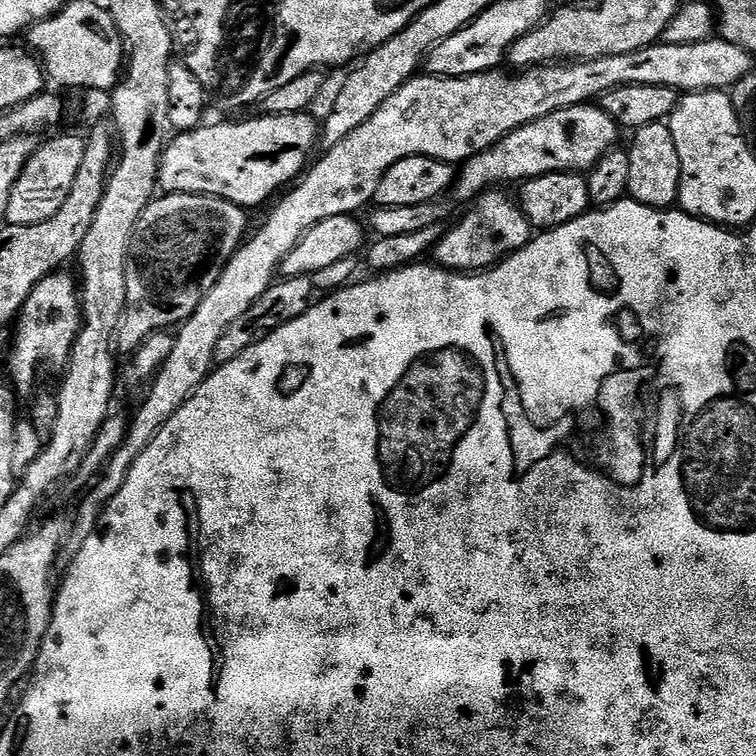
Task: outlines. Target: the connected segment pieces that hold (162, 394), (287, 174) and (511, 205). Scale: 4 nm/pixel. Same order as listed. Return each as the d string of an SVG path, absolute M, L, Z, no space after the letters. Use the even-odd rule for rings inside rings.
M713 38L690 45L668 45L657 42L642 50L634 50L630 54L614 54L597 60L546 64L512 74L516 76L507 76L504 70L493 70L466 76L462 80L427 74L420 74L407 80L394 95L386 98L386 102L382 102L382 106L378 106L378 110L369 120L362 122L362 126L354 130L354 134L346 134L346 138L342 138L338 146L327 149L323 153L325 156L320 161L317 159L303 173L299 183L284 194L286 196L277 204L264 226L254 236L249 235L233 254L224 268L224 273L218 278L218 282L214 282L214 286L210 286L202 302L198 302L198 310L194 310L194 314L190 314L190 318L179 325L180 334L175 335L170 358L151 381L152 389L149 390L148 397L141 402L140 409L130 416L128 433L122 446L104 465L102 475L91 485L92 493L81 502L80 509L76 512L76 521L74 519L71 521L71 531L66 541L67 547L70 546L69 549L75 550L82 546L82 542L86 542L88 535L99 524L100 514L105 504L116 497L118 490L122 490L122 482L126 482L126 474L130 466L134 466L142 450L146 450L146 446L150 446L150 442L158 438L162 426L166 426L166 422L170 422L170 418L178 414L180 407L196 393L198 386L202 386L202 382L212 371L216 359L216 347L222 339L222 334L226 334L231 324L237 318L242 318L242 314L246 314L246 310L250 310L250 306L254 306L254 302L258 302L258 298L262 298L262 294L266 294L266 290L272 287L277 279L281 262L294 250L294 246L298 246L300 239L314 226L318 226L318 222L326 222L326 218L335 216L351 216L359 213L359 208L367 209L375 201L378 186L386 170L390 170L390 166L394 166L399 160L415 156L445 160L453 166L459 165L475 156L477 152L484 152L494 147L514 130L546 114L554 114L559 108L569 108L575 104L595 101L603 97L605 92L610 92L613 88L624 88L628 84L666 86L676 89L680 94L718 92L735 88L736 83L746 78L752 71L754 71L754 58L746 50L742 50L742 46L734 46L734 42Z
M308 112L277 116L259 115L253 120L236 120L233 124L205 123L192 132L173 135L160 159L159 187L168 194L177 192L178 194L217 196L234 202L239 208L253 210L252 208L258 207L259 204L266 203L279 188L287 189L293 182L299 181L302 173L309 167L313 159L312 151L315 150L316 144L318 148L318 141L322 136L322 128L318 120Z
M489 190L477 196L469 207L473 208L461 218L460 225L441 235L434 249L434 260L439 267L450 272L475 274L499 264L531 242L534 229L528 215L504 192L507 191Z

